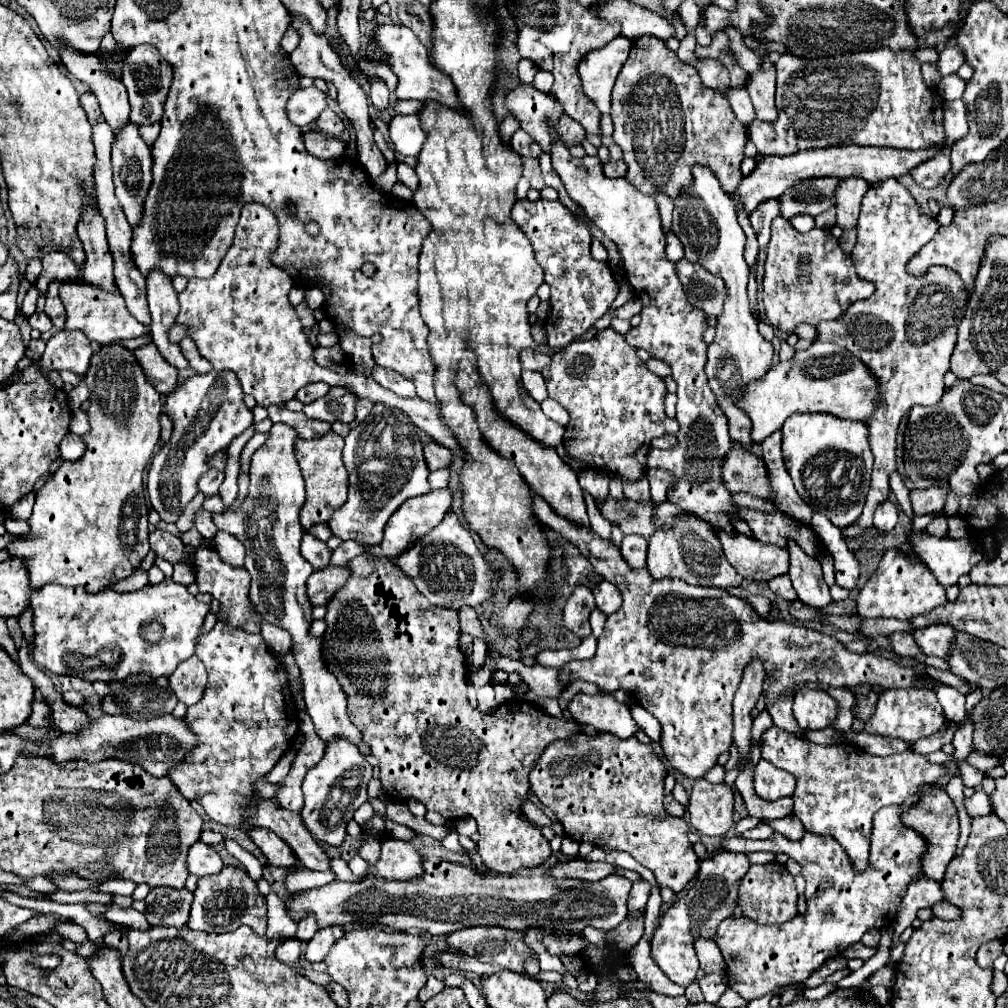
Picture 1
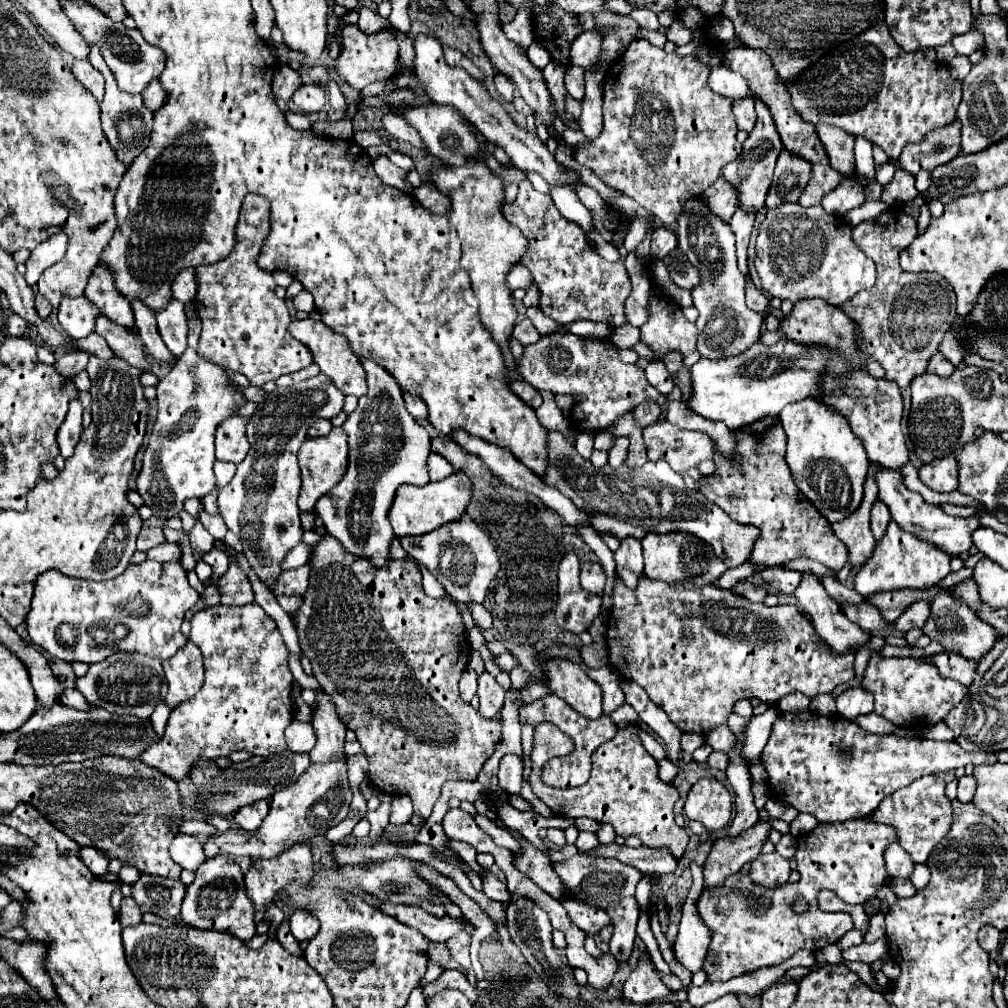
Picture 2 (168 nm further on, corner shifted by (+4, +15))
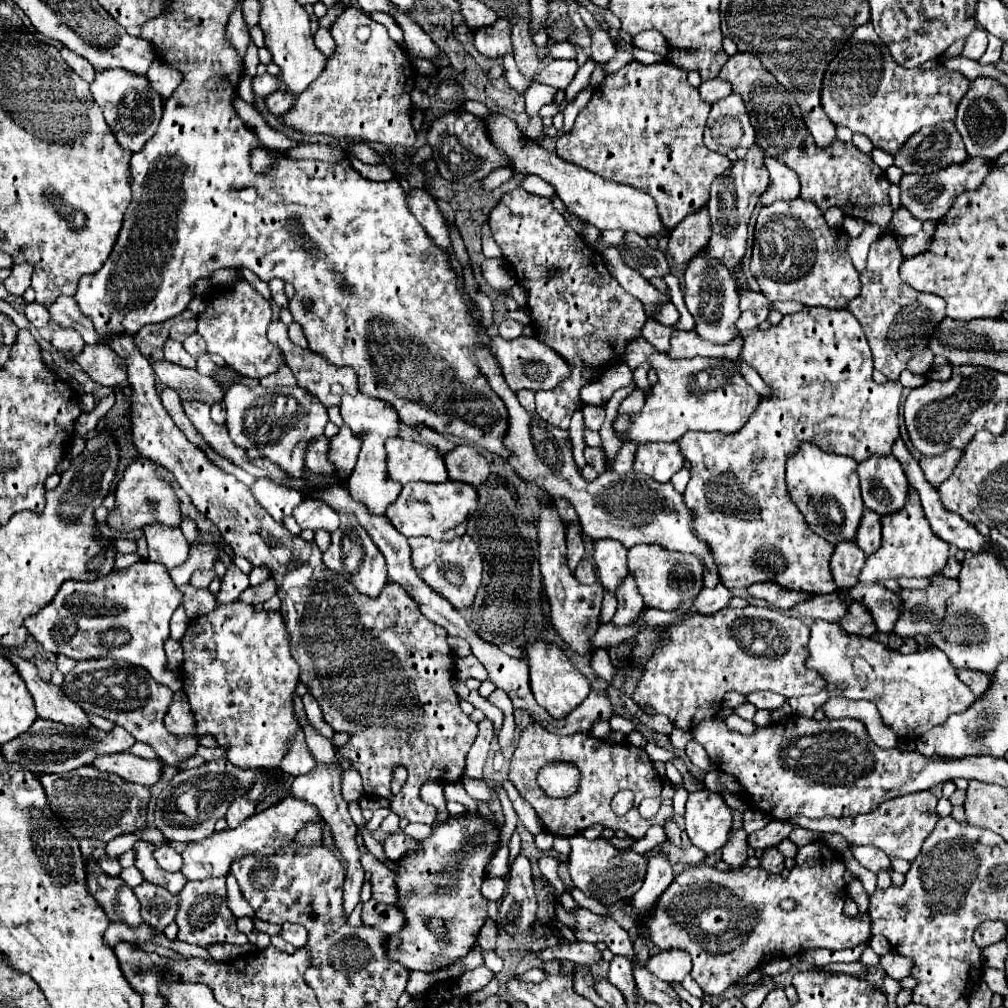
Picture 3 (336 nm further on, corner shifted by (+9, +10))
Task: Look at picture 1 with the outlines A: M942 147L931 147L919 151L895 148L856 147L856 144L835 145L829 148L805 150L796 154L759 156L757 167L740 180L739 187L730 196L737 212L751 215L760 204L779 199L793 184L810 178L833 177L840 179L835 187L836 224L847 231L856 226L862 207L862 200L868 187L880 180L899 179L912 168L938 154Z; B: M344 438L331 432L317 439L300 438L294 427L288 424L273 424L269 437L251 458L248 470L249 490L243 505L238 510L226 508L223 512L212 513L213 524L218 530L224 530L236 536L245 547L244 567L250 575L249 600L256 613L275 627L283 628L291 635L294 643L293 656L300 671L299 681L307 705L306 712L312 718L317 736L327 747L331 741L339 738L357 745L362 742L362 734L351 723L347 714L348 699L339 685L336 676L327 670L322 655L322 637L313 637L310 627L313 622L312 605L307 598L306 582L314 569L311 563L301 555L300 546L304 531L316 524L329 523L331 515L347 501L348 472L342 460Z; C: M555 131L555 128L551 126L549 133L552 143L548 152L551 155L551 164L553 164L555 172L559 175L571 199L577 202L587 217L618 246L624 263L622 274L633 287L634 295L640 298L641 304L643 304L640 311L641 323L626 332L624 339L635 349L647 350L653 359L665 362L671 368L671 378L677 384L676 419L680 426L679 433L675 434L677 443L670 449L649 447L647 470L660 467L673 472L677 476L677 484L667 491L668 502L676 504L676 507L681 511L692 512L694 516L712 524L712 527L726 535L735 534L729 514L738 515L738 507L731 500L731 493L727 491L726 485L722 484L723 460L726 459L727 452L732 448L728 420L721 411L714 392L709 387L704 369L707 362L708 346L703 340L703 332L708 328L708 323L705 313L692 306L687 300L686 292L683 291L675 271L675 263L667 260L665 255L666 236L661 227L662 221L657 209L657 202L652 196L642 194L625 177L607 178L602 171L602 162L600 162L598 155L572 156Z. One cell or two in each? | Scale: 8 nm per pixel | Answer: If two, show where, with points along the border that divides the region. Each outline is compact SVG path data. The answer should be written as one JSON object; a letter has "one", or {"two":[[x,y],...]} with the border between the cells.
{"A":{"two":[[840,179],[855,175],[864,179],[869,184]]},"B":{"two":[[300,438],[295,443],[295,459],[305,489],[305,499],[299,512],[303,531]]},"C":"one"}

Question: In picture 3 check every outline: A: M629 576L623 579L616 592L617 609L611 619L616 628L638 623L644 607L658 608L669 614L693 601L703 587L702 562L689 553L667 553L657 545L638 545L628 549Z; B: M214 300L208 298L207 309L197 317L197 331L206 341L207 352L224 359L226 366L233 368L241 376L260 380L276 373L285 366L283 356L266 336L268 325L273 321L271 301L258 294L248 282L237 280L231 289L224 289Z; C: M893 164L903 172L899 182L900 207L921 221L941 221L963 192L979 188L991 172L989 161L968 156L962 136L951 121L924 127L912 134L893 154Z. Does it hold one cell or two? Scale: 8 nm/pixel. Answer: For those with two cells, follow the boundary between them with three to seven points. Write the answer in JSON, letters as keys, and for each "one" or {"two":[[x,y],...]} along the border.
{"A":{"two":[[629,575],[633,578],[645,606]]},"B":"one","C":{"two":[[968,156],[964,161],[946,165],[933,172],[903,174]]}}

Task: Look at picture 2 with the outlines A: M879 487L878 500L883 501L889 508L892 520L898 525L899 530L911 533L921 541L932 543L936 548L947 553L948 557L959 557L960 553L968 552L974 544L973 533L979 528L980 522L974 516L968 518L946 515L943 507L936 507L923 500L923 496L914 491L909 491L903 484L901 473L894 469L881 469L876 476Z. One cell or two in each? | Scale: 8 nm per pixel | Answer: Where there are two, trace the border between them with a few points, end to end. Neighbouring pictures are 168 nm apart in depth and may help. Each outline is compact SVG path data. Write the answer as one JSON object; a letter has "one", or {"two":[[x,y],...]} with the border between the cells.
{"A":"one"}

